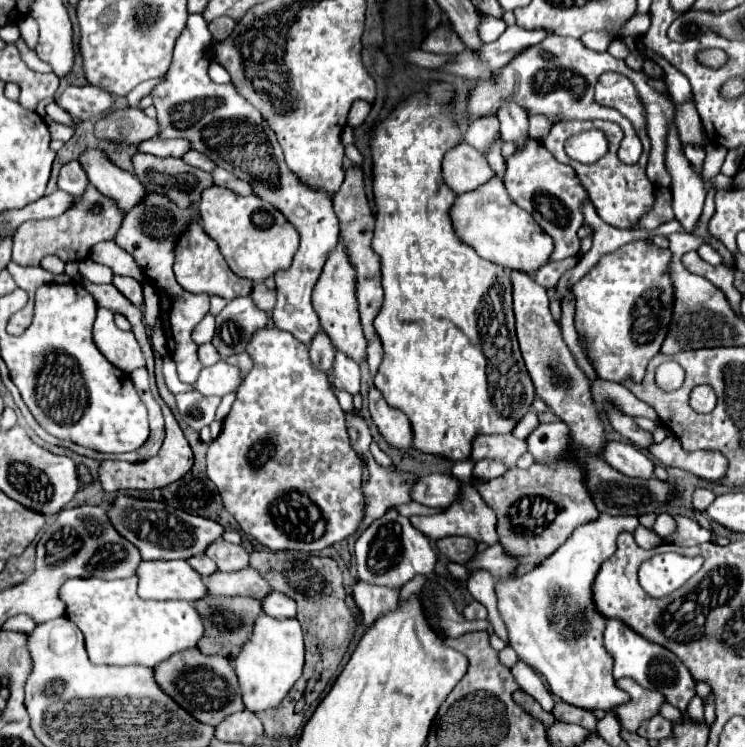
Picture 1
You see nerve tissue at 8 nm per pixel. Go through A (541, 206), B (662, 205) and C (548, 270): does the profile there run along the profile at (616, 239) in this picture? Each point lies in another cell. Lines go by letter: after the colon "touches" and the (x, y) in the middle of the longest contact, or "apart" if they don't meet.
A: touches (581, 209)
B: touches (638, 229)
C: touches (568, 270)

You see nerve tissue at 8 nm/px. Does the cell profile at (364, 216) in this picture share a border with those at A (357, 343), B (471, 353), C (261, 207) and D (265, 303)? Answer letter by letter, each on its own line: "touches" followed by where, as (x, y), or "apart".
A: touches (355, 296)
B: touches (383, 292)
C: apart
D: apart

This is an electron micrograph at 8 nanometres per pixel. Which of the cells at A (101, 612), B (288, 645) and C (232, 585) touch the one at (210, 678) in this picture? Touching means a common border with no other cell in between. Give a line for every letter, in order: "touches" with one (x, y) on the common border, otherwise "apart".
A: touches (173, 654)
B: touches (238, 684)
C: apart

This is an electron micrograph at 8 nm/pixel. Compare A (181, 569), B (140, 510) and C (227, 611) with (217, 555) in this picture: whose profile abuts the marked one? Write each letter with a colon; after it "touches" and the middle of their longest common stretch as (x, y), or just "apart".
A: apart
B: touches (210, 543)
C: apart

